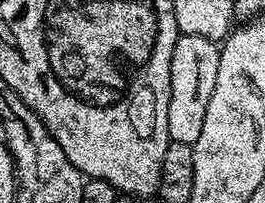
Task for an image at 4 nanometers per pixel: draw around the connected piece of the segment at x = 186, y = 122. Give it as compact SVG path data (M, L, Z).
M198 34L177 35L174 58L170 58L170 106L168 107L168 138L174 144L193 144L202 134L202 122L206 119L206 106L210 94L214 94L214 82L218 78L220 50L217 41L202 38Z

